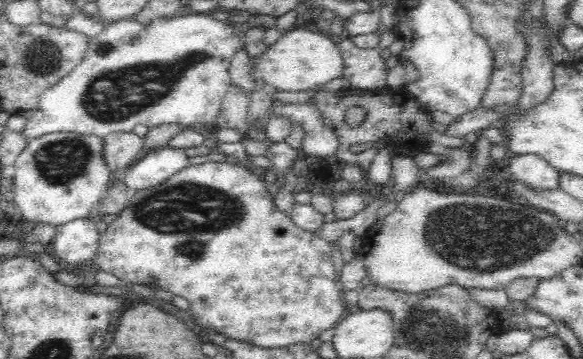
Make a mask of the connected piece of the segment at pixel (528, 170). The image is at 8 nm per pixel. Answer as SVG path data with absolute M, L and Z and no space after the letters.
M533 155L516 156L510 164L514 180L533 191L557 191L561 189L562 173L547 164L545 159Z

